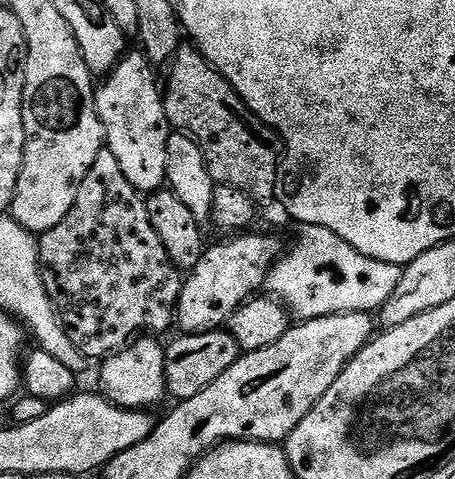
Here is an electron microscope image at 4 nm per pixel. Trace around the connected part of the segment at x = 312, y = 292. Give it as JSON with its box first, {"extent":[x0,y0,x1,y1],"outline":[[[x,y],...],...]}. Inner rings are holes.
{"extent":[267,225,402,322],"outline":[[[306,225],[300,231],[302,232],[301,242],[294,249],[292,246],[274,263],[267,282],[268,288],[274,289],[272,292],[276,300],[280,301],[298,322],[340,313],[373,313],[380,311],[387,303],[387,299],[395,295],[395,287],[399,287],[401,279],[402,266],[395,263],[383,263],[379,259],[371,259],[355,251],[351,243],[339,239],[335,231],[322,225]]]}

